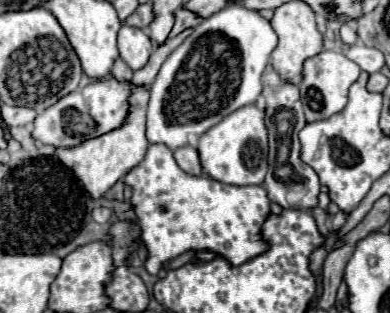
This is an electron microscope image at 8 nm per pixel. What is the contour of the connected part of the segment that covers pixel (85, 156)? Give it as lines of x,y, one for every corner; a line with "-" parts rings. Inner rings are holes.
133,87
133,97
129,97
129,121
121,129
113,133
105,133
105,137
95,137
93,141
85,141
85,145
77,145
77,149
57,149
57,159
73,171
75,179
81,187
89,193
91,199
101,199
123,175
127,175
133,167
137,167
145,153
147,153
147,139
145,139
145,115
147,115
147,101
149,91
141,87

